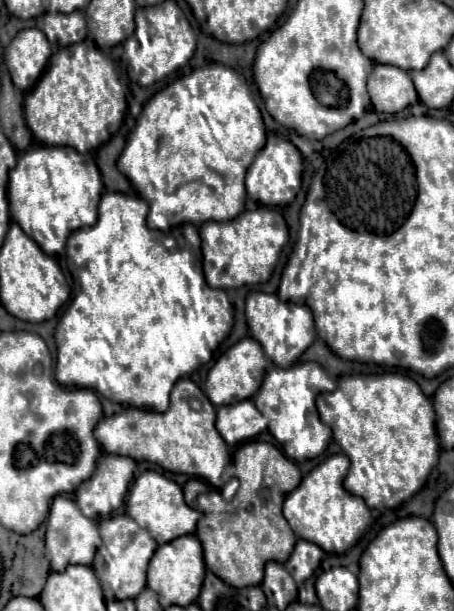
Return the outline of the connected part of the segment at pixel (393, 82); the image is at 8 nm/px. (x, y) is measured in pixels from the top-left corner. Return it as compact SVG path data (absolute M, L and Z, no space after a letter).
M375 64L367 80L367 90L376 112L395 114L417 102L417 92L409 72L389 64Z

